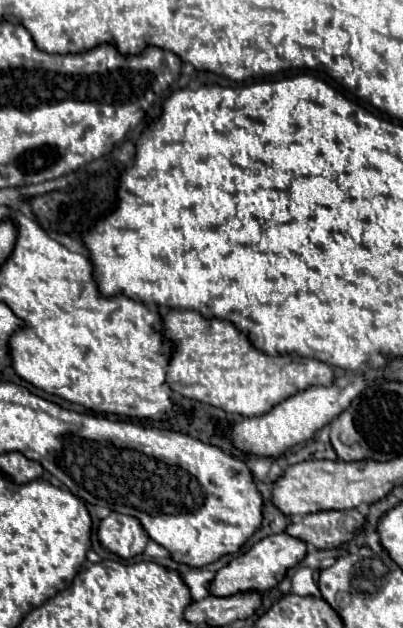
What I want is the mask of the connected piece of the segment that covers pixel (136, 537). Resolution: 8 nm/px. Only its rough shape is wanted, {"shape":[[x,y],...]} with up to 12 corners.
{"shape":[[112,511],[98,541],[118,557],[144,551],[148,535],[138,519]]}

